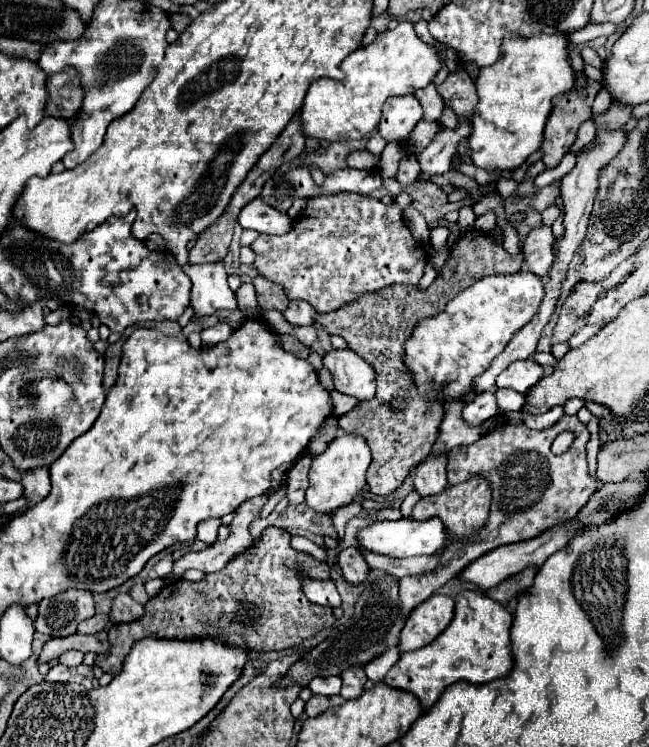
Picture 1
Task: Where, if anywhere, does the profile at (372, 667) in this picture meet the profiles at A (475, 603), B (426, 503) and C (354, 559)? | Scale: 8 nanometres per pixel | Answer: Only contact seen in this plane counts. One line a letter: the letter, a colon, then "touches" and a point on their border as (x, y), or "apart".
A: touches (392, 666)
B: apart
C: apart

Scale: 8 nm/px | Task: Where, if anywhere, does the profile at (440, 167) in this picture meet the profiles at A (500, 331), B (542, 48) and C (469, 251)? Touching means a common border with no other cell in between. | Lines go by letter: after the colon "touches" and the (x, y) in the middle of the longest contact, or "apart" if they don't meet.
A: apart
B: touches (470, 128)
C: apart

